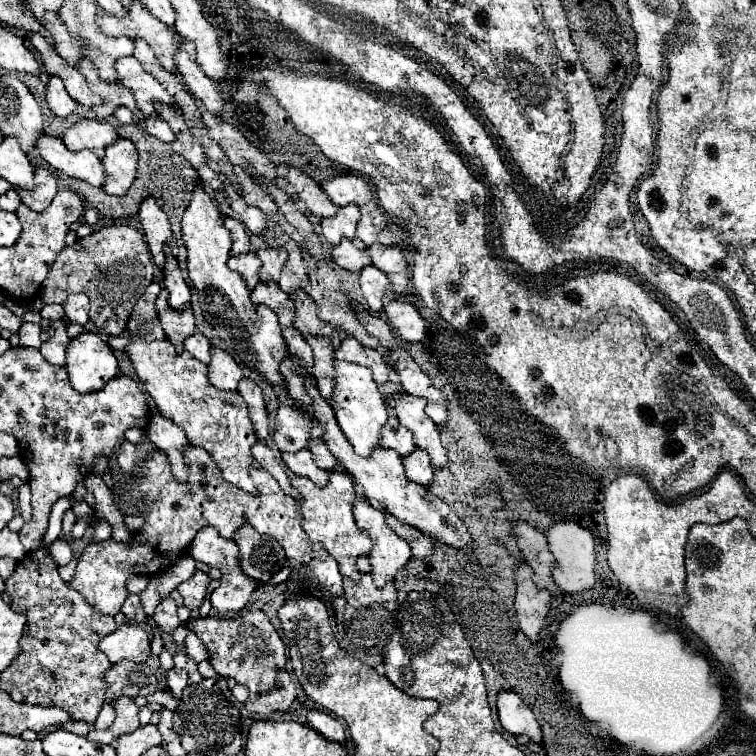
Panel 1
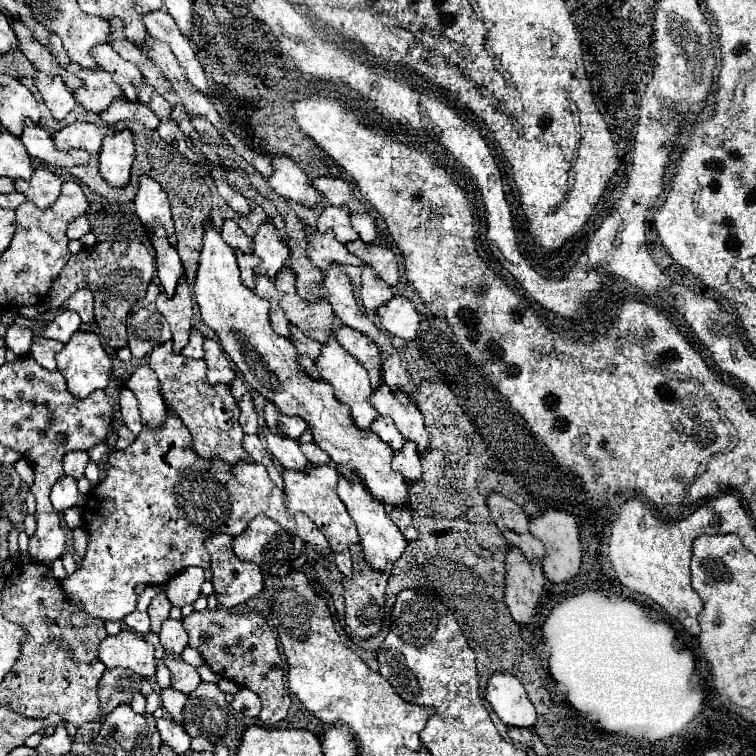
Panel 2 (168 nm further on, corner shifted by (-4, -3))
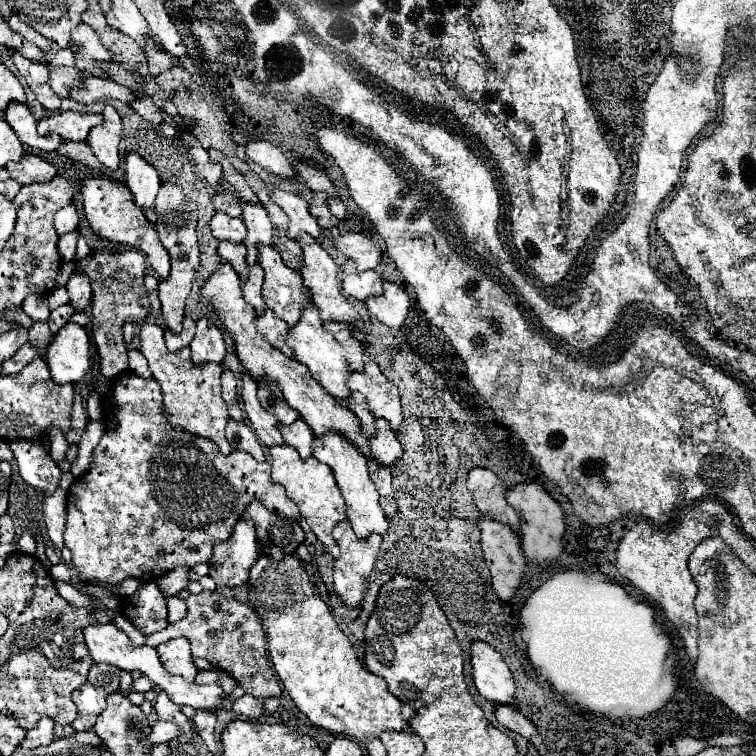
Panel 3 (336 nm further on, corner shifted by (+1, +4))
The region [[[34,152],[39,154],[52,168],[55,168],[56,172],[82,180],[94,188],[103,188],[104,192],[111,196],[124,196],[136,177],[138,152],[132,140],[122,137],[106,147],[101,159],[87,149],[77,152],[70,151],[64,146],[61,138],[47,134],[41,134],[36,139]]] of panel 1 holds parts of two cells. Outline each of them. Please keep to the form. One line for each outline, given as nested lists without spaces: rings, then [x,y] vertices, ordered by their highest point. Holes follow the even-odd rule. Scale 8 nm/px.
[[[41,134],[36,139],[34,152],[39,154],[56,172],[88,183],[94,188],[103,188],[105,180],[101,159],[90,150],[68,150],[61,138]]]
[[[119,137],[106,147],[101,162],[105,173],[104,192],[124,196],[134,182],[138,165],[138,152],[132,140]]]

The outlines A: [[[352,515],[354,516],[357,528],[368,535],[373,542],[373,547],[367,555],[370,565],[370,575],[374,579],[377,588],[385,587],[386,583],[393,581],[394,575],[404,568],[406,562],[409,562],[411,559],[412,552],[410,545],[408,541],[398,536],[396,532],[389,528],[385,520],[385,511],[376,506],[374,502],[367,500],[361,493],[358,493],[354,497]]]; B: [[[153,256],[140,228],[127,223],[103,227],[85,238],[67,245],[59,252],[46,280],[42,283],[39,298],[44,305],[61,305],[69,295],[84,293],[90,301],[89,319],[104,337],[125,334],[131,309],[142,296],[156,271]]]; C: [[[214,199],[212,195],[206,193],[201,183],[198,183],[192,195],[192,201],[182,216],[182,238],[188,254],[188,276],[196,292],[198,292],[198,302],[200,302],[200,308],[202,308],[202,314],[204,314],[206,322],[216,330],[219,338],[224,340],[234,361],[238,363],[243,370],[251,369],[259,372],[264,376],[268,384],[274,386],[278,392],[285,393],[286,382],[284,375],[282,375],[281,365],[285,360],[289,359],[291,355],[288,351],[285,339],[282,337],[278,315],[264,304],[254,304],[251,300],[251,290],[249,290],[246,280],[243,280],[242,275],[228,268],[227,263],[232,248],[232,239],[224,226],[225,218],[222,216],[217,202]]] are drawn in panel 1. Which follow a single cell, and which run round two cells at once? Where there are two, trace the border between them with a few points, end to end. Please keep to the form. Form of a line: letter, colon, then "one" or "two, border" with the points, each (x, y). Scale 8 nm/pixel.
A: one
B: one
C: one

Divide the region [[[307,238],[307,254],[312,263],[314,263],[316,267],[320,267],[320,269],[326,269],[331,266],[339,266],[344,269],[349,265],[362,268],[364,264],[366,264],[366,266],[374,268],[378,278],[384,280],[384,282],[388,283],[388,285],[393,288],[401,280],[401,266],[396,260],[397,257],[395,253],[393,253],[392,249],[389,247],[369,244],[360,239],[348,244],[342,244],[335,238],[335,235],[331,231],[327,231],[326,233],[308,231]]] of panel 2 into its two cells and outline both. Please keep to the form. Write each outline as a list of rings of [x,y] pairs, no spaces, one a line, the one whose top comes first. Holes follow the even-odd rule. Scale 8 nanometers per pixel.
[[[308,231],[307,238],[307,254],[312,263],[320,269],[331,266],[344,269],[349,265],[362,268],[365,264],[357,255],[350,253],[346,244],[340,243],[331,231],[326,233]]]
[[[360,239],[346,244],[346,248],[348,248],[350,253],[362,259],[366,266],[374,268],[378,278],[384,280],[393,288],[401,280],[401,266],[391,248],[384,247],[383,245],[369,244]]]

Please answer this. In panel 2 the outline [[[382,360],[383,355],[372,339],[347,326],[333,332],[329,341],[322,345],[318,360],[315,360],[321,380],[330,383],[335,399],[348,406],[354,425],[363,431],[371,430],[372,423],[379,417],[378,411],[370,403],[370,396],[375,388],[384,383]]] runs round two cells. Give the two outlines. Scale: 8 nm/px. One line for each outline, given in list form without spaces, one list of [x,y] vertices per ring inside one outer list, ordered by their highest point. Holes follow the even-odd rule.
[[[342,326],[333,332],[338,344],[341,345],[351,357],[364,366],[370,375],[370,384],[378,388],[383,384],[383,355],[380,353],[376,343],[351,327]]]
[[[334,334],[329,337],[326,344],[322,345],[321,354],[319,354],[318,360],[315,360],[315,366],[318,368],[321,380],[330,383],[335,399],[339,399],[341,403],[348,406],[354,425],[363,431],[371,430],[372,423],[379,417],[379,414],[370,403],[370,396],[375,390],[371,387],[370,375],[362,364],[338,344]]]

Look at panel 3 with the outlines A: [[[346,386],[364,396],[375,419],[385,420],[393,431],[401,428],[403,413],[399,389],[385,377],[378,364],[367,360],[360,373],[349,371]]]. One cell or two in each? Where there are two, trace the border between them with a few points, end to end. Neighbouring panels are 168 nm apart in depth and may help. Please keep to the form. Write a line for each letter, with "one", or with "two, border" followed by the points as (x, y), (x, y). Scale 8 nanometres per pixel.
A: one

